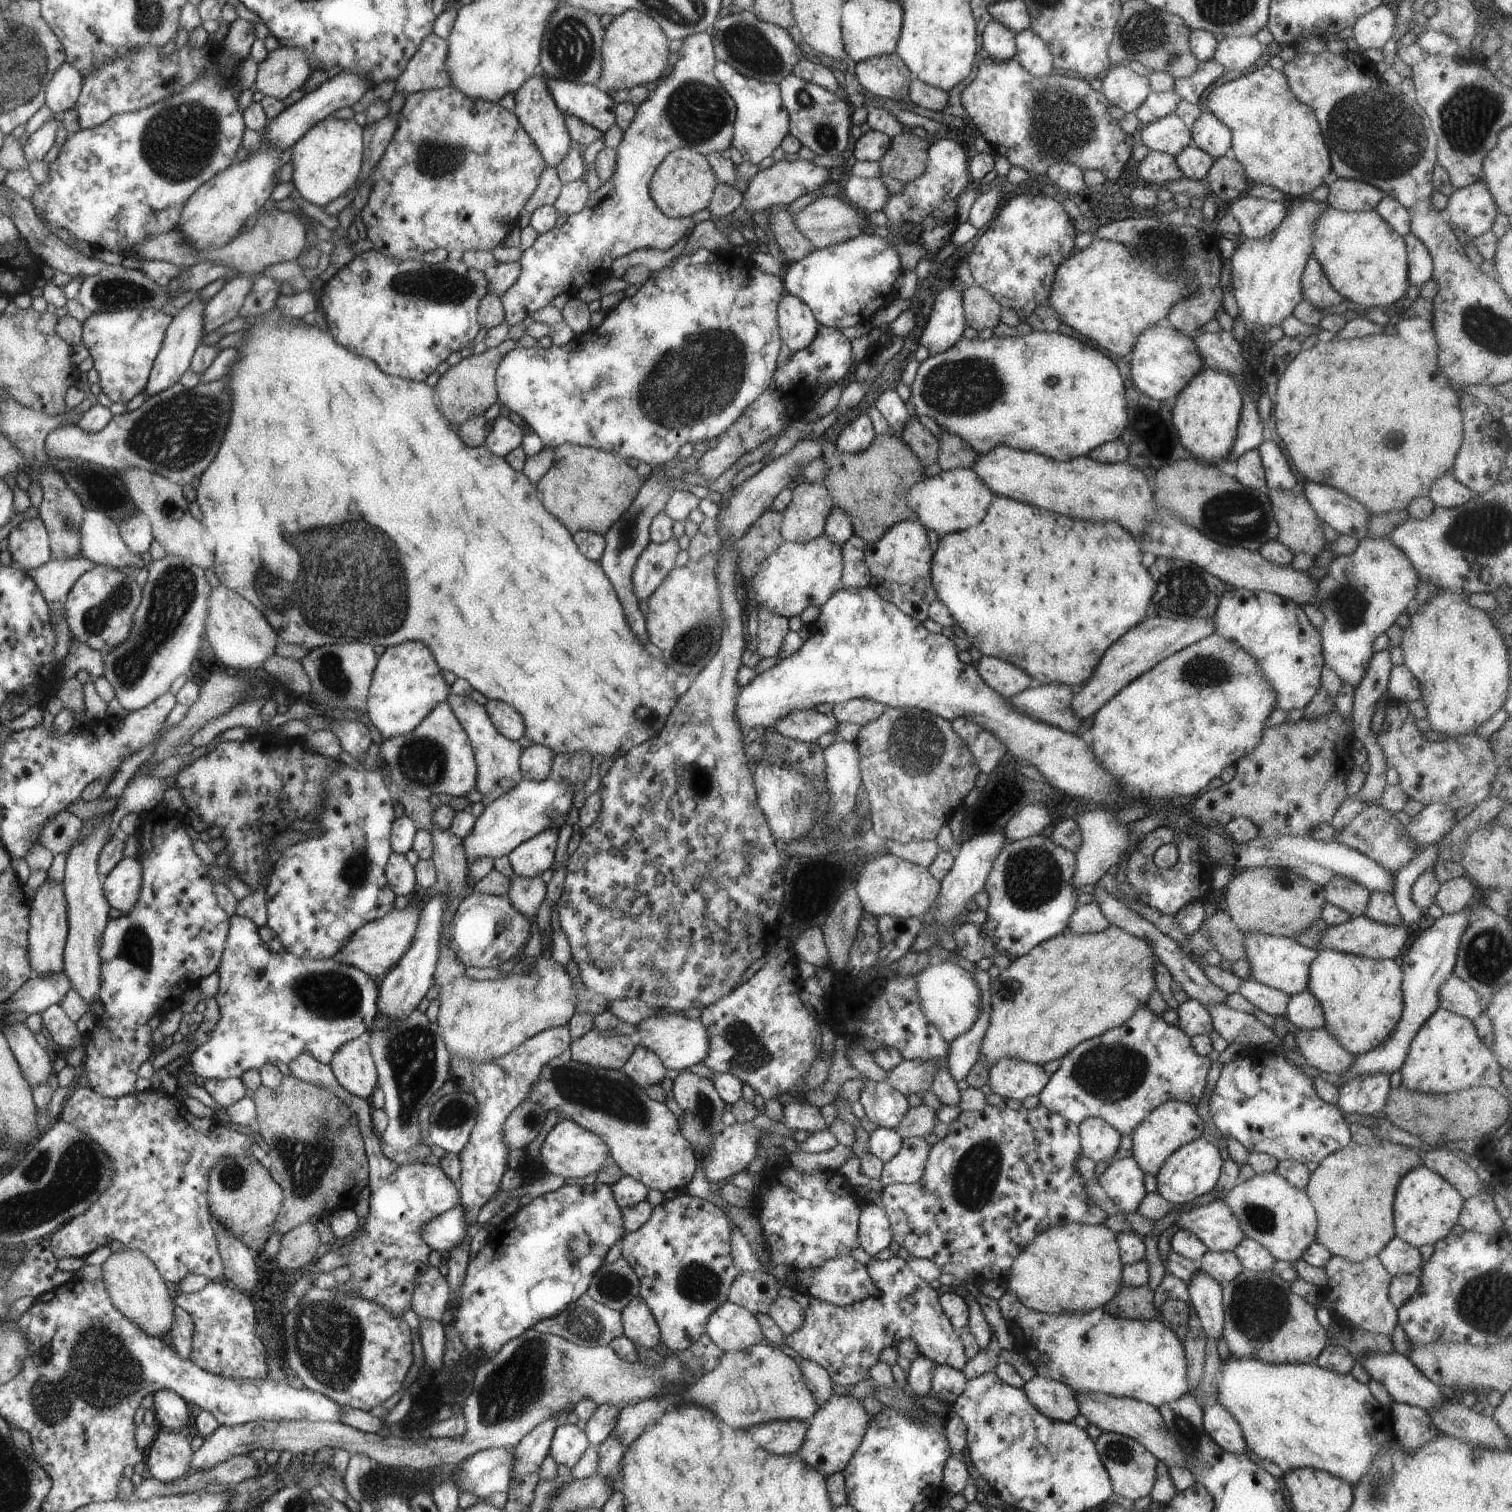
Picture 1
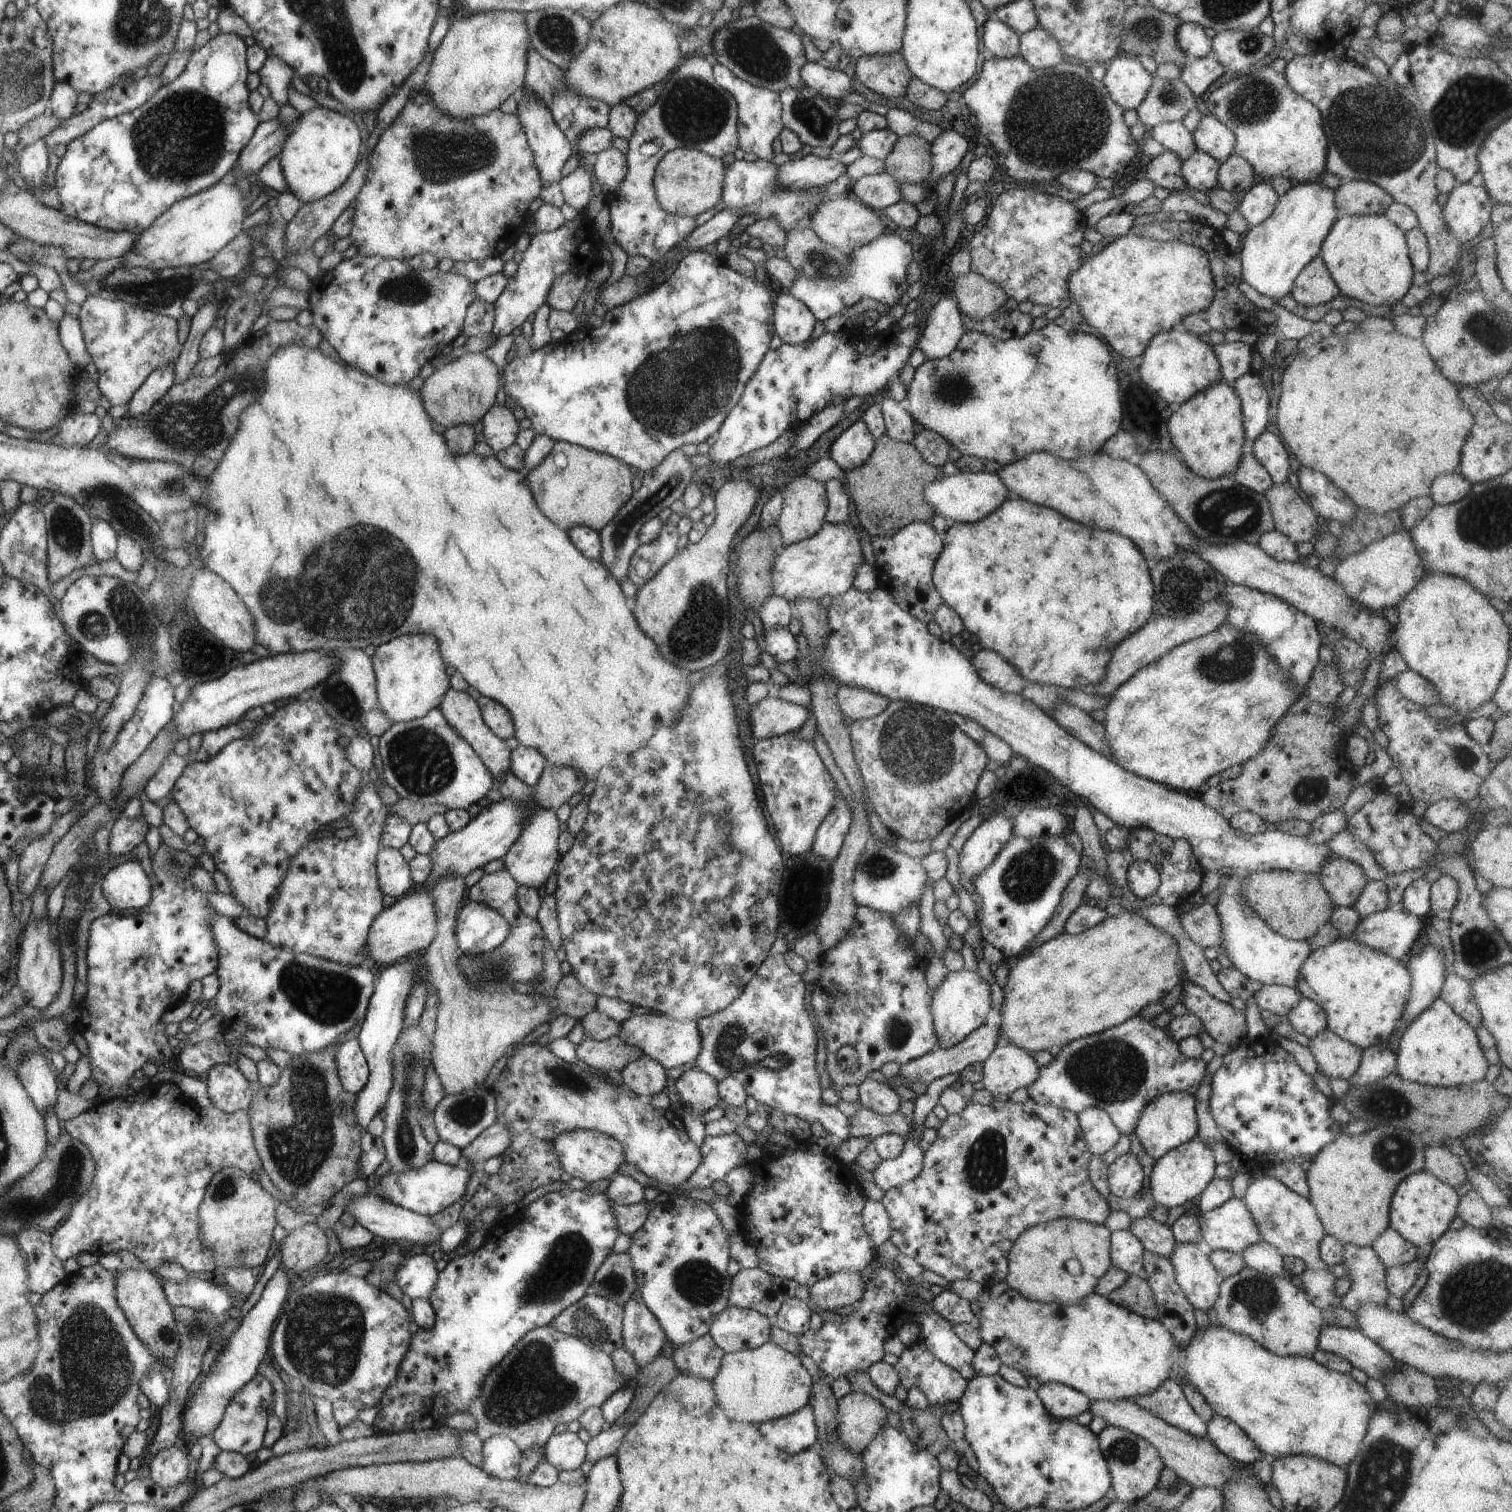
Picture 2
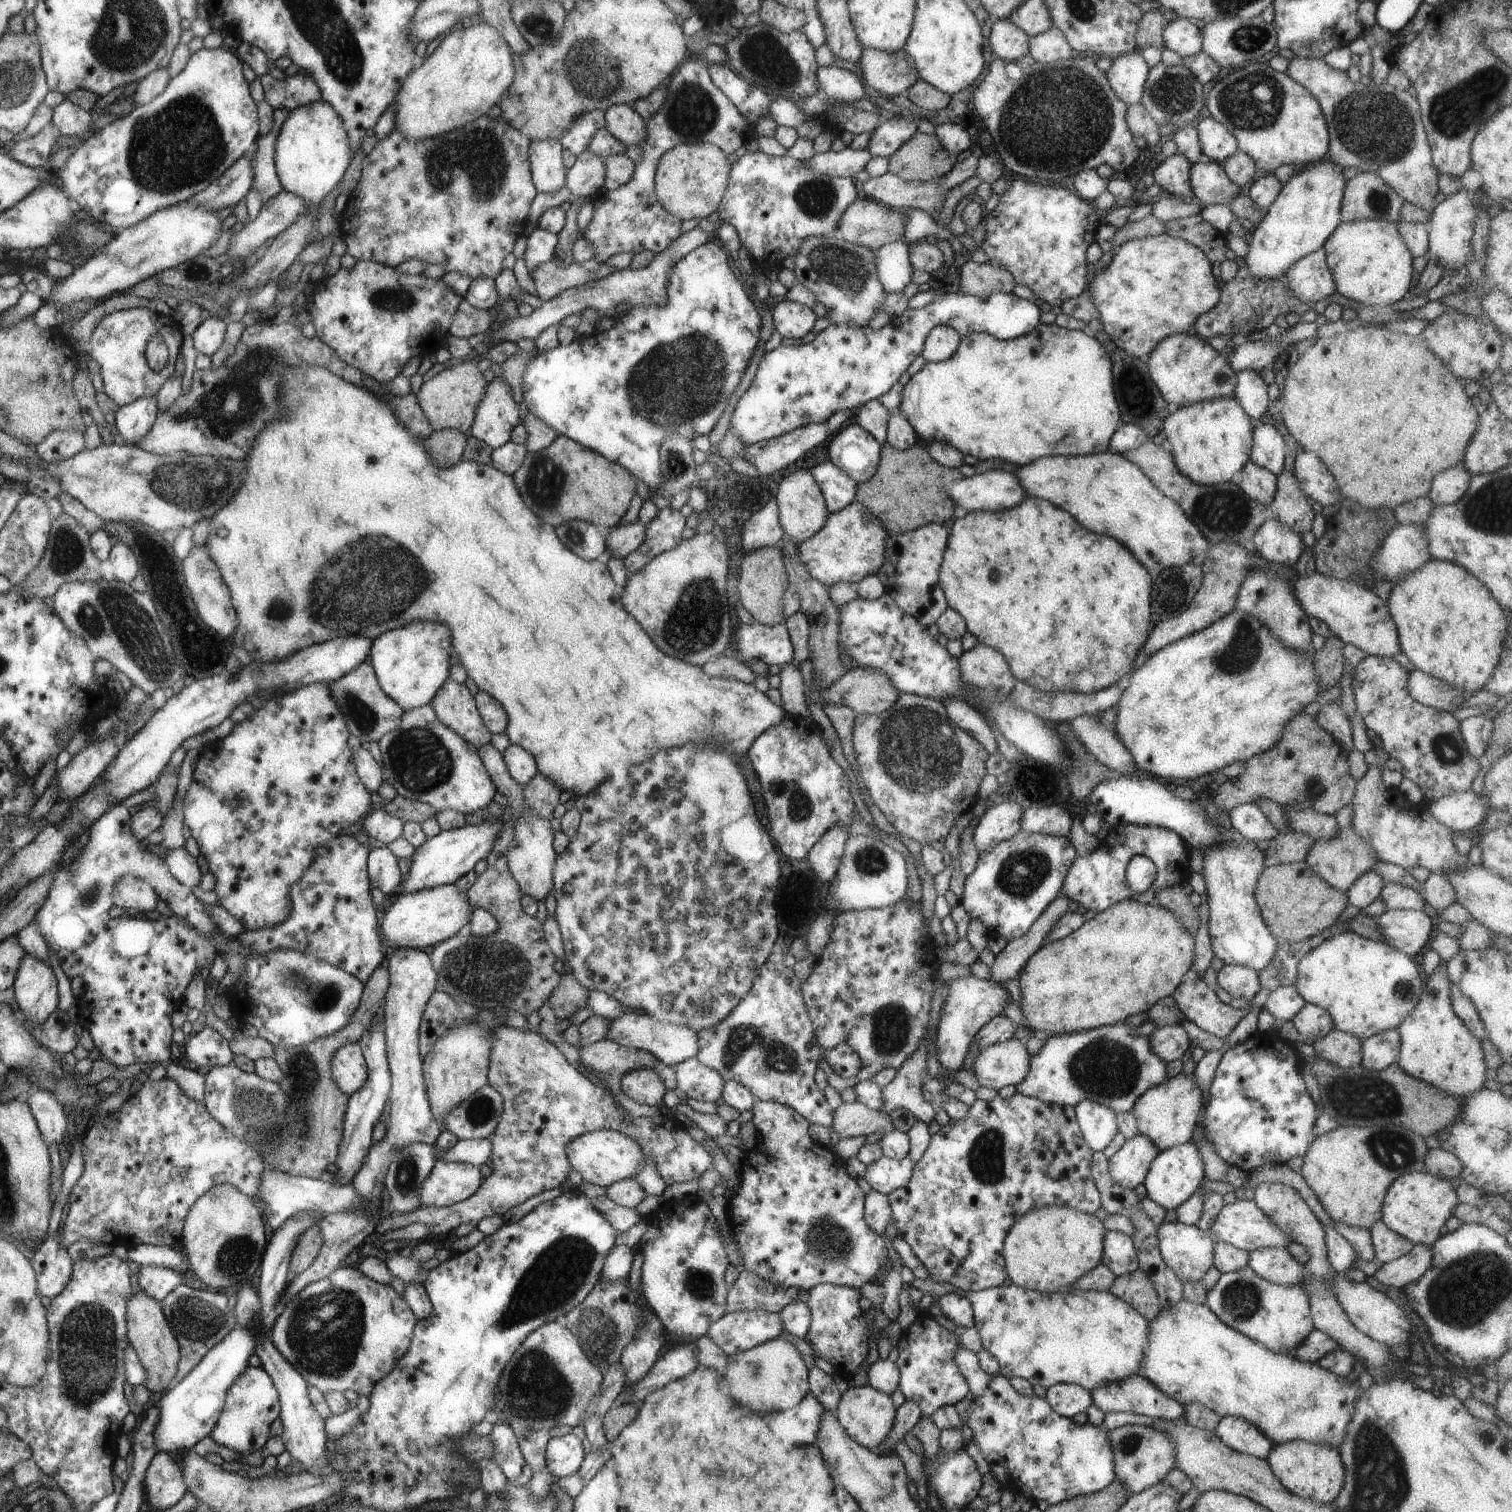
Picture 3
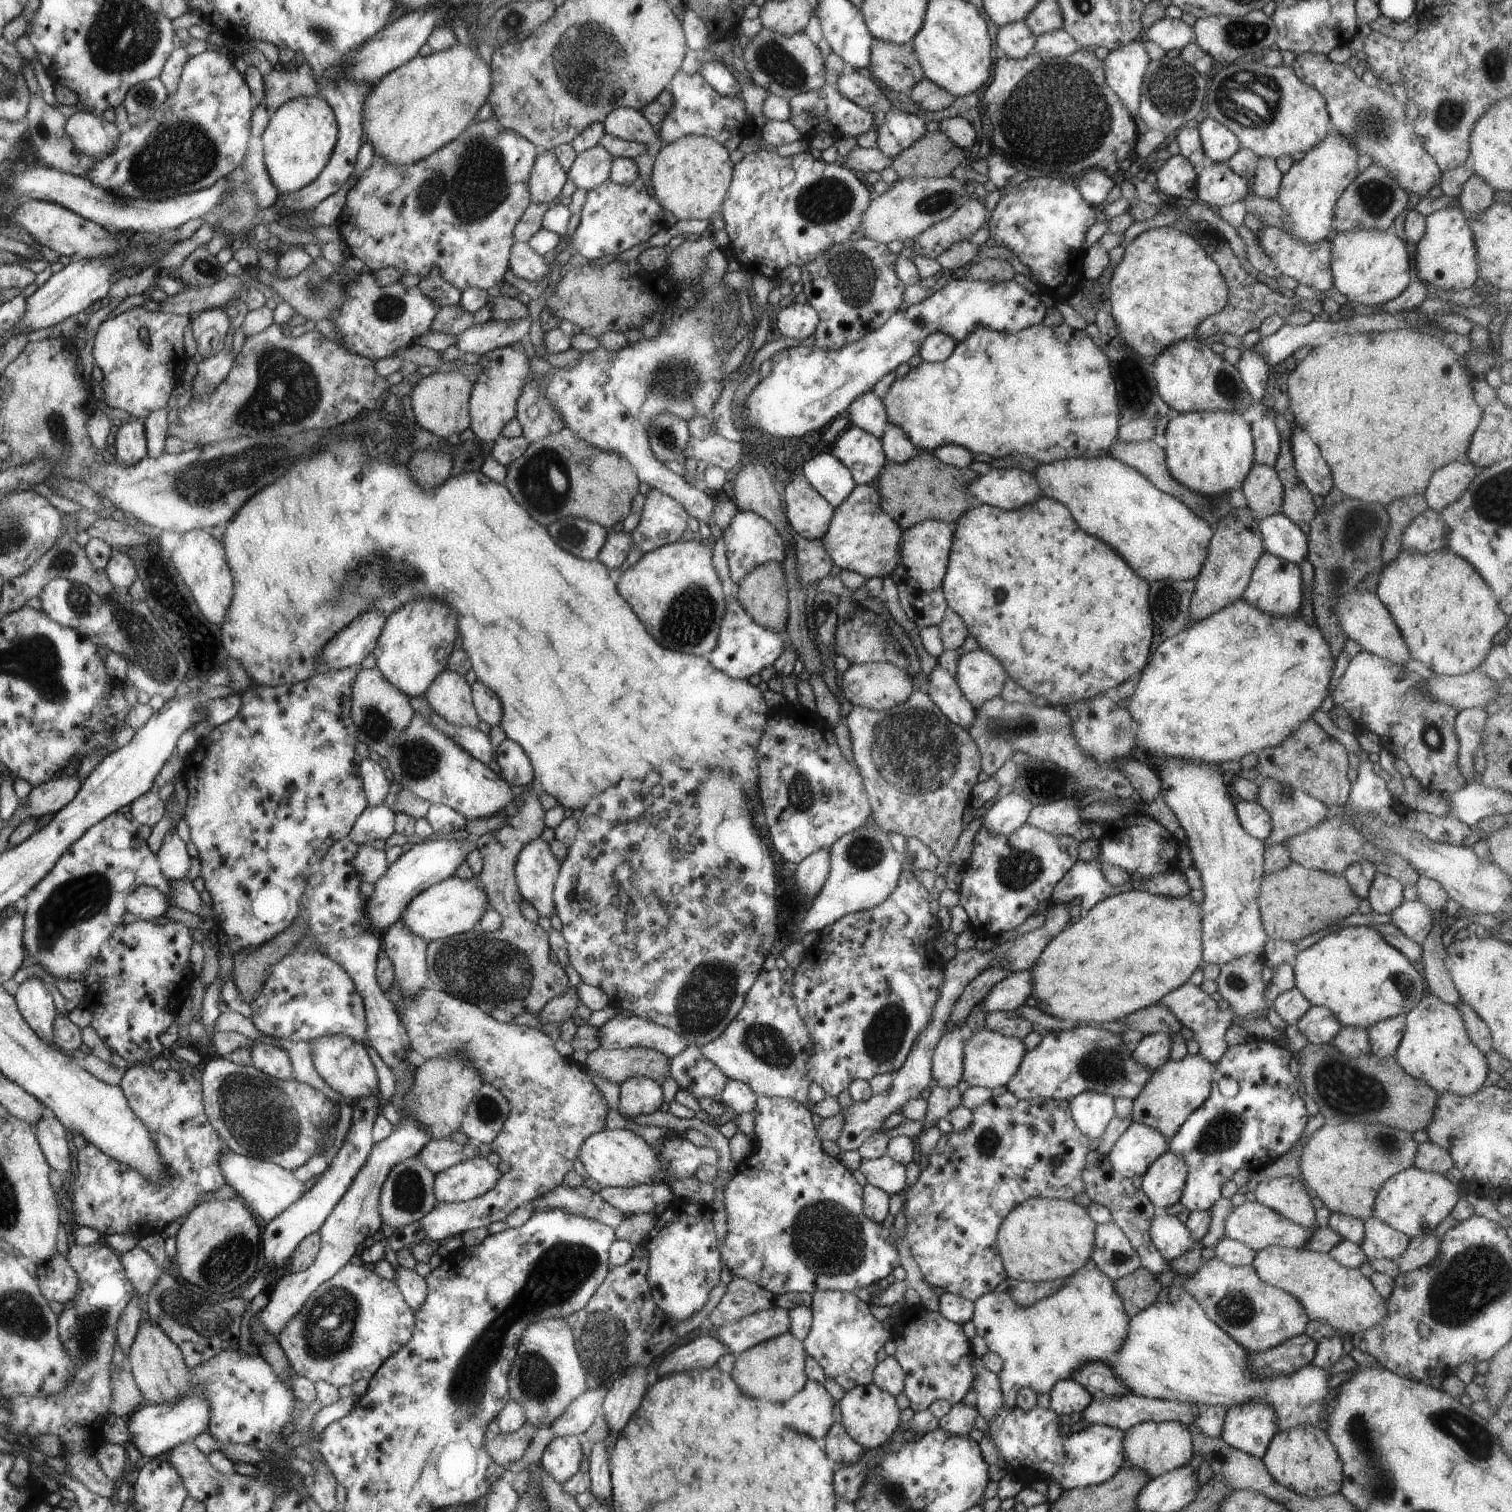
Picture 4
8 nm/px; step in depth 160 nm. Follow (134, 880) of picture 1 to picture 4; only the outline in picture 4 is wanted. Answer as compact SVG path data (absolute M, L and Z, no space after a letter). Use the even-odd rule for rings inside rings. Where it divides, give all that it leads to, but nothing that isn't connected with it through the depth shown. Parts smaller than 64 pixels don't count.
M154 887L137 888L129 900L129 911L138 921L150 921L164 916L171 904L160 889Z

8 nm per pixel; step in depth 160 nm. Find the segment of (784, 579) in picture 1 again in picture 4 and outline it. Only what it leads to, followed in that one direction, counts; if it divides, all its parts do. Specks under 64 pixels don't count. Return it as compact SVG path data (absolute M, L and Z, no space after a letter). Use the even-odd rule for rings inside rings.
M863 484L856 485L842 504L833 507L829 529L822 536L833 565L841 570L860 573L867 579L891 576L900 564L902 535L905 530L886 514L881 501L881 492L878 489L872 484Z

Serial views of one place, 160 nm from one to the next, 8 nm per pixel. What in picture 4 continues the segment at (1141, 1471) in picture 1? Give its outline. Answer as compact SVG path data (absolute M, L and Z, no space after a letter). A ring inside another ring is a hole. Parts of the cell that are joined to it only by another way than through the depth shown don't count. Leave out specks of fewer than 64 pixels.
M1151 1421L1135 1425L1133 1428L1130 1428L1128 1431L1125 1432L1125 1440L1123 1441L1123 1449L1125 1450L1125 1464L1123 1465L1123 1467L1129 1467L1130 1465L1133 1465L1134 1467L1140 1468L1143 1472L1148 1473L1151 1478L1154 1478L1161 1476L1162 1474L1171 1472L1176 1468L1191 1465L1191 1460L1195 1457L1195 1450L1193 1449L1193 1436L1194 1434L1190 1433L1185 1425L1182 1425L1180 1422L1175 1421L1163 1421L1160 1423L1157 1423L1156 1421Z

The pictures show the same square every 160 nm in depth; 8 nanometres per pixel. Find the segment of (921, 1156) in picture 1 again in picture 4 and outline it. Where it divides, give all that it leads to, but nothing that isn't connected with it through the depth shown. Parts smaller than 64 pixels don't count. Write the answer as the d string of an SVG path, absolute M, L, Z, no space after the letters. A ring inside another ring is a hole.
M890 1156L878 1159L862 1159L860 1172L866 1177L866 1182L888 1195L900 1194L905 1188L906 1166L892 1160Z

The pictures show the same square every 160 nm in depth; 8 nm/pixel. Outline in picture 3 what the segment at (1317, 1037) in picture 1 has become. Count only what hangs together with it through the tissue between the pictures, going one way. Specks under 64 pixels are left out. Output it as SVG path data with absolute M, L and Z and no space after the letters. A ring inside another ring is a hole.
M1333 1029L1326 1036L1313 1043L1316 1056L1338 1066L1338 1068L1354 1068L1362 1063L1362 1041L1356 1036Z

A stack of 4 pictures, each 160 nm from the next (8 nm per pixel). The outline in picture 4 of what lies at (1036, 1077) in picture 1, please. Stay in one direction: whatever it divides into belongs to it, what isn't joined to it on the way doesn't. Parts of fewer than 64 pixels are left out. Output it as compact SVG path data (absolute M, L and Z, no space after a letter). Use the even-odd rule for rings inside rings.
M988 1026L980 1028L978 1032L967 1032L963 1051L962 1079L968 1087L985 1087L991 1090L1005 1086L1018 1071L1026 1052L1022 1040L1002 1035Z

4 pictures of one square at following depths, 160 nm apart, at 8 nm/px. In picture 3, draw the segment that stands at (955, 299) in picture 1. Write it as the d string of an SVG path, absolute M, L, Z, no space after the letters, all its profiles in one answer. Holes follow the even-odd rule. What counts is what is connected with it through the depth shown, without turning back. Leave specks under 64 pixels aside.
M940 324L926 338L921 356L927 362L948 360L960 346L962 337L954 328Z

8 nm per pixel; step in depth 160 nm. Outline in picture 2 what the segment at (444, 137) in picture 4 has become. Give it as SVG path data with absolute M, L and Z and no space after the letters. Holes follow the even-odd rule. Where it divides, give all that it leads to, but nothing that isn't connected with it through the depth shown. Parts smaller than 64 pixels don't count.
M490 10L490 12L465 12L460 21L452 22L447 36L434 52L434 60L428 70L424 84L428 94L438 108L454 118L483 116L500 109L512 95L518 95L525 86L526 72L529 70L529 56L532 42L524 20L524 13L512 10Z

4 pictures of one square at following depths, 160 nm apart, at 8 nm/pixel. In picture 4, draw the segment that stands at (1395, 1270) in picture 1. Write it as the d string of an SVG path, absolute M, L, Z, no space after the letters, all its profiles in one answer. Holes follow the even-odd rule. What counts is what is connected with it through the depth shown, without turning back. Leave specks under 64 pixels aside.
M1373 1216L1364 1223L1364 1236L1359 1244L1367 1260L1386 1258L1396 1260L1404 1254L1410 1242L1410 1237L1403 1232L1394 1230Z

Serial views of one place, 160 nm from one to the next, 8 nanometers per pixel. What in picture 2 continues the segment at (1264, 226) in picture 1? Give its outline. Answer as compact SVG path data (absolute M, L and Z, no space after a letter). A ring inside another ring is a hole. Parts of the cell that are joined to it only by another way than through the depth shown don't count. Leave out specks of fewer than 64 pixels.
M1257 180L1256 183L1240 197L1238 209L1250 227L1262 224L1274 211L1279 196L1274 192L1269 180Z

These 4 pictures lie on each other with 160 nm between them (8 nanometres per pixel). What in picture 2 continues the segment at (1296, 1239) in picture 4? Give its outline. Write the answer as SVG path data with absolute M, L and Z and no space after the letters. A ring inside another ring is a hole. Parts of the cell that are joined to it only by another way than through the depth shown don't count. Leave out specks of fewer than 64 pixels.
M1232 1197L1222 1206L1200 1212L1197 1217L1208 1251L1222 1250L1242 1255L1248 1246L1262 1242L1260 1230L1242 1199Z

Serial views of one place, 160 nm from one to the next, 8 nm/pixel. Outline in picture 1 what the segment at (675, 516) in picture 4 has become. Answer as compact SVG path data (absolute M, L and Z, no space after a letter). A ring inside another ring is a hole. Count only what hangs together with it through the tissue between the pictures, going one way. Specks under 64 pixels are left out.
M673 537L664 544L651 543L640 554L631 577L632 590L638 602L648 600L673 571L676 554L680 552L678 540Z

